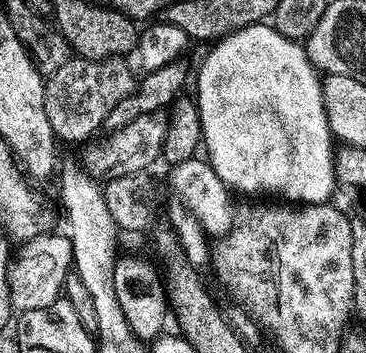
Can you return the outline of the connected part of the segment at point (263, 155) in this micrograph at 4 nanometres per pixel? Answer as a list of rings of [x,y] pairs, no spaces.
[[[268,23],[239,29],[231,35],[221,38],[211,49],[213,50],[203,61],[198,73],[196,102],[203,129],[201,140],[204,153],[215,174],[235,192],[276,193],[282,195],[281,198],[290,203],[325,204],[331,198],[329,196],[332,191],[336,189],[334,144],[332,145],[333,136],[326,119],[324,100],[321,95],[323,84],[316,67],[308,58],[307,50],[297,40],[286,38]]]

